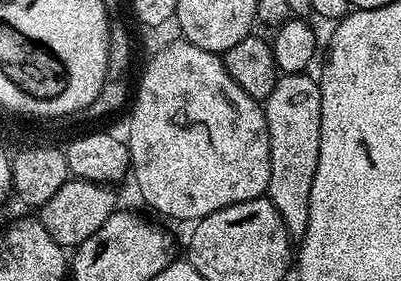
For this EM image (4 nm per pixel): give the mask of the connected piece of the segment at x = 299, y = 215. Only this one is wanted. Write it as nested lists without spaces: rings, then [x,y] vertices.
[[[307,72],[281,74],[275,83],[274,91],[264,102],[267,131],[270,135],[270,183],[267,198],[278,211],[286,227],[289,238],[299,239],[306,231],[306,219],[310,219],[310,183],[314,183],[314,171],[317,170],[318,143],[321,137],[321,89],[315,76]]]

